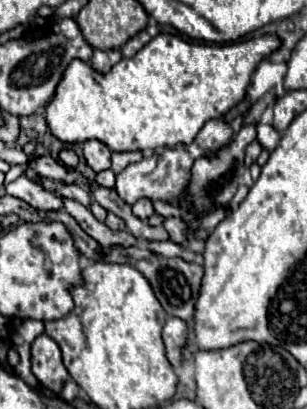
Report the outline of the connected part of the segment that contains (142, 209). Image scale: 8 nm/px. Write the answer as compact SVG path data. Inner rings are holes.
M140 198L140 200L132 206L132 212L134 212L140 220L148 220L148 218L154 214L152 200L148 200L148 198Z

